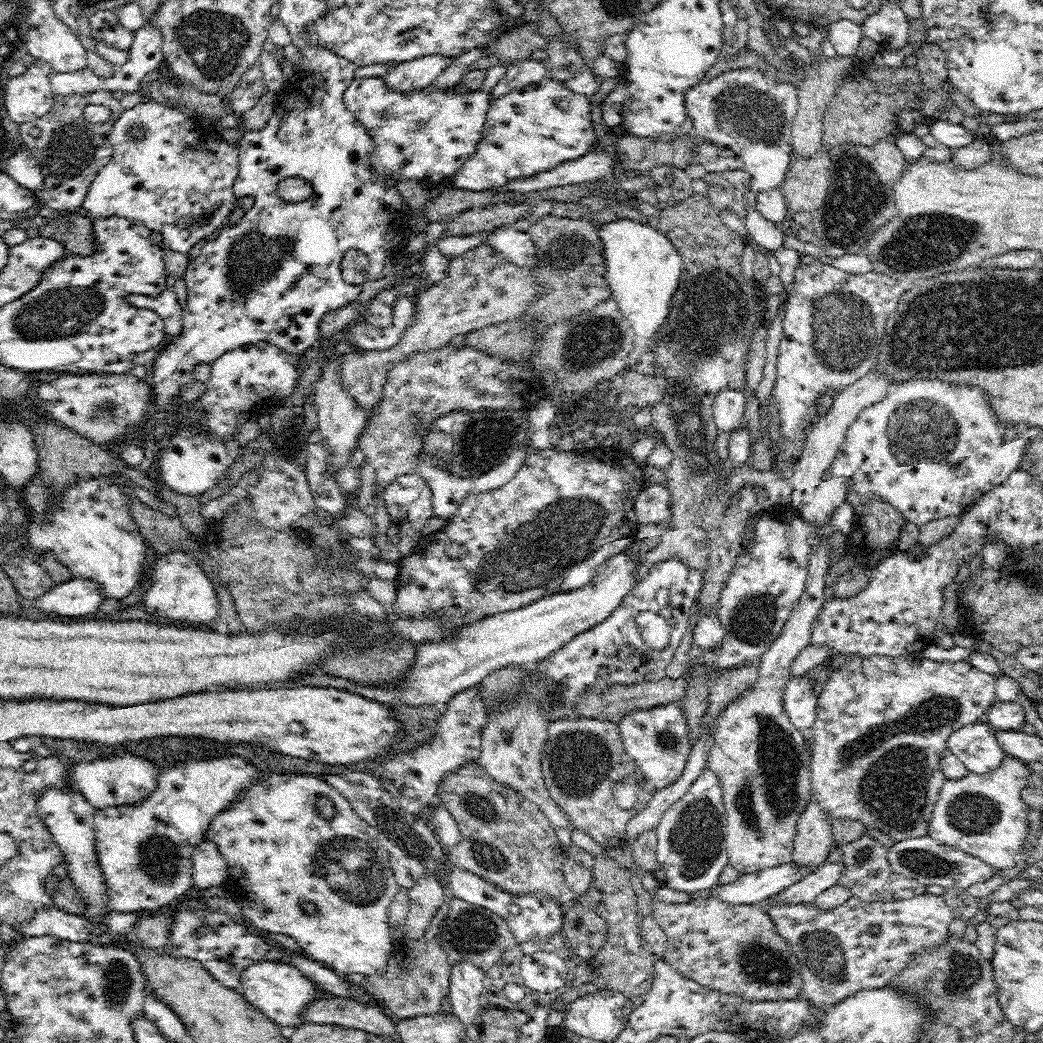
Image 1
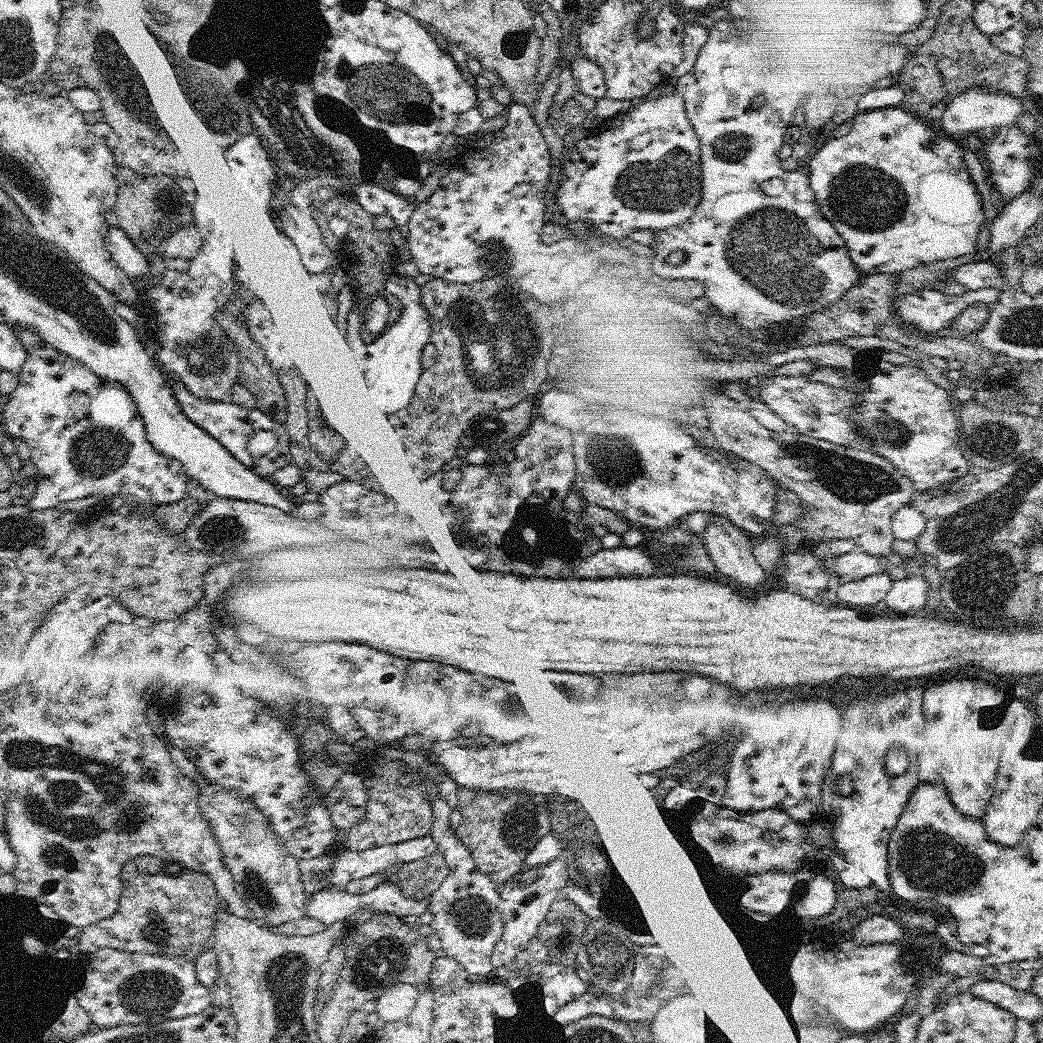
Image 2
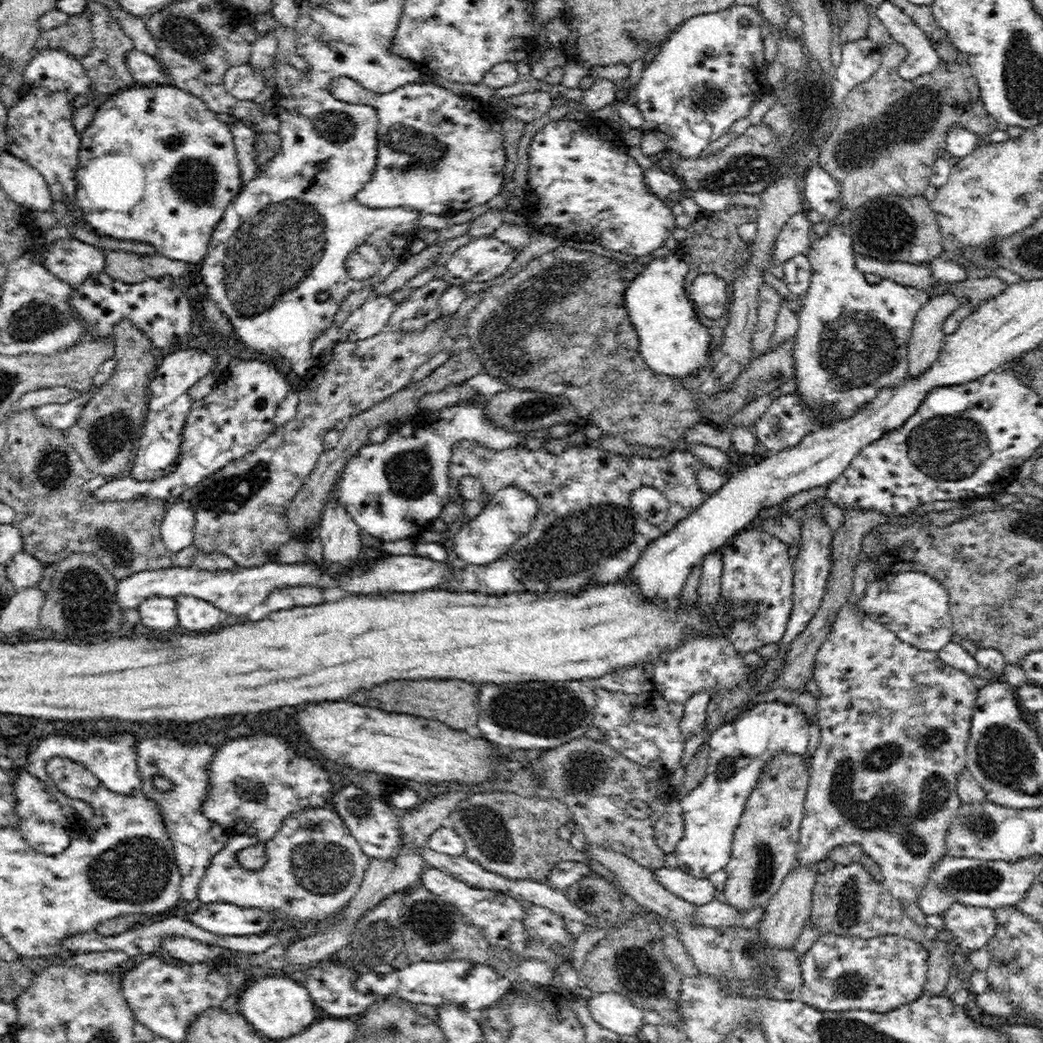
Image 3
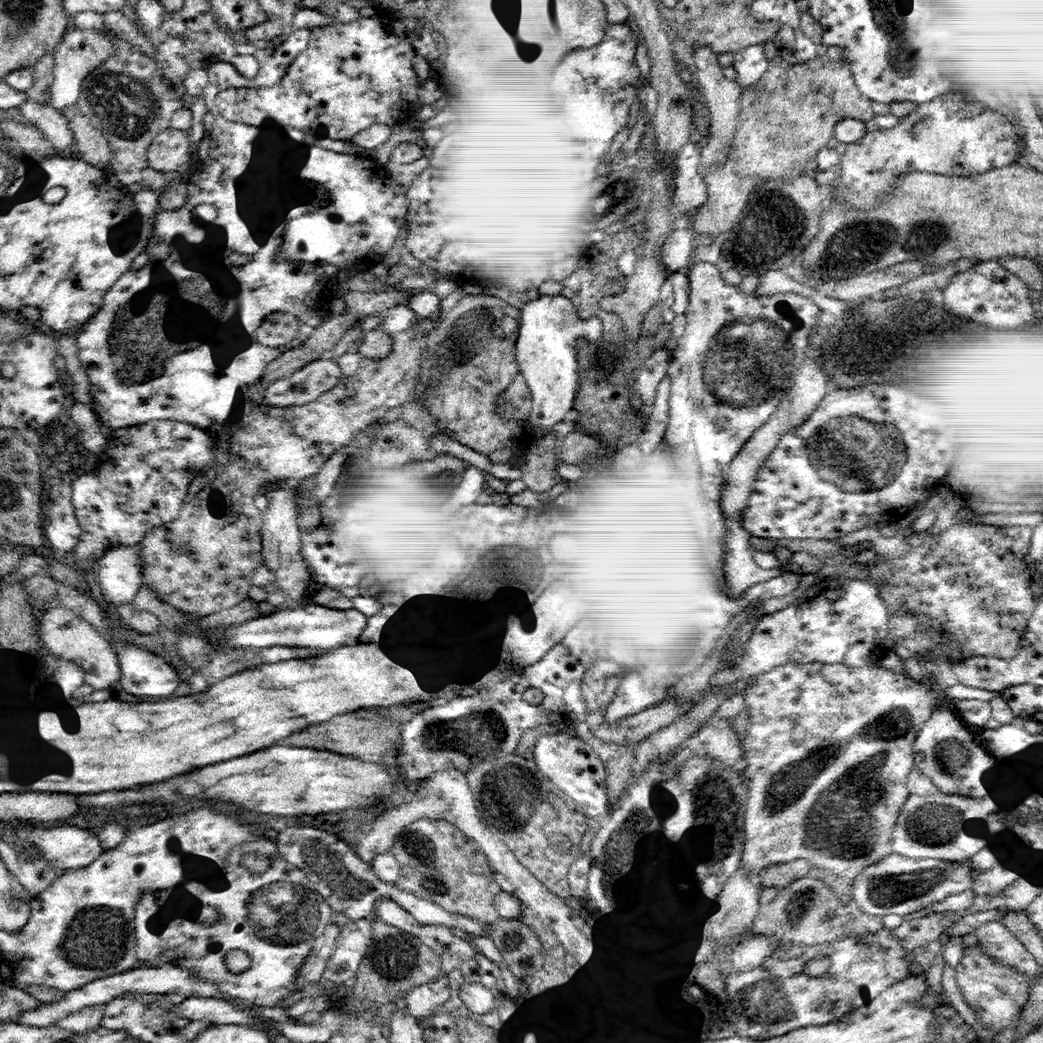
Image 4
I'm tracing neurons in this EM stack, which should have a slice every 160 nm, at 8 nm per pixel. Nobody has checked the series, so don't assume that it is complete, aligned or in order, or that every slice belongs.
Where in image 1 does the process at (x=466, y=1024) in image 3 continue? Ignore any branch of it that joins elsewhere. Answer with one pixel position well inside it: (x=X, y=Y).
(x=467, y=983)

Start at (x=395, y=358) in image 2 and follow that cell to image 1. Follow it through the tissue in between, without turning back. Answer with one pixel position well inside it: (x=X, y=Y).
(x=644, y=266)

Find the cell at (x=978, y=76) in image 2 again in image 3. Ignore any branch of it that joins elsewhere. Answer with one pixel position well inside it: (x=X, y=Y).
(x=74, y=38)

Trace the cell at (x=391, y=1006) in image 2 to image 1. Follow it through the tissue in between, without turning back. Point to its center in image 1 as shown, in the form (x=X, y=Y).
(x=602, y=1017)

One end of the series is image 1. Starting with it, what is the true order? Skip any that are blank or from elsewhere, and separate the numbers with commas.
1, 4, 3, 2

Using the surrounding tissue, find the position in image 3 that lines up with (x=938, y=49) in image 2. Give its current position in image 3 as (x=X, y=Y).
(x=107, y=32)

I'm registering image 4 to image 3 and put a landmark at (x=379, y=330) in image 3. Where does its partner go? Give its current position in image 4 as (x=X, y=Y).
(x=311, y=394)

